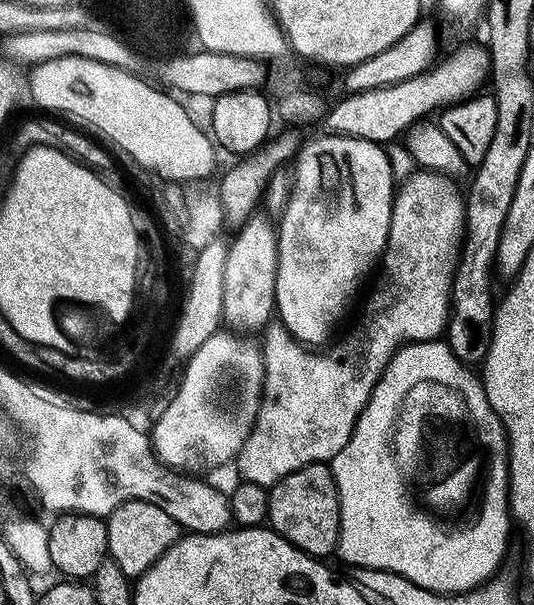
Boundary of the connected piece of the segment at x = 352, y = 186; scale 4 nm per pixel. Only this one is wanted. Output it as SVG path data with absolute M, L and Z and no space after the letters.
M319 134L318 138L310 137L303 142L292 163L293 191L277 231L275 310L278 315L281 313L280 325L288 328L291 337L306 348L321 348L330 341L329 333L344 316L357 290L357 281L378 265L385 252L395 197L393 166L385 155L384 145L351 135Z

